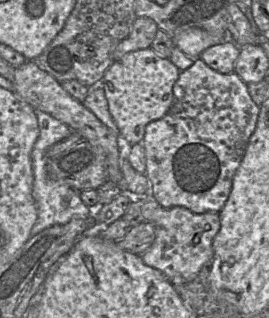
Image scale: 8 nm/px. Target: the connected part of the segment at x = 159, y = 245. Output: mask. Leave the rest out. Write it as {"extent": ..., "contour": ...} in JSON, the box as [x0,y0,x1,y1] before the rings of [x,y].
{"extent":[140,197,220,289],"contour":[[[152,197],[142,204],[142,214],[144,222],[154,225],[155,240],[140,256],[146,265],[161,271],[175,289],[176,286],[195,279],[204,266],[210,265],[213,258],[213,238],[220,229],[219,213],[197,214],[180,206],[163,208]]]}

